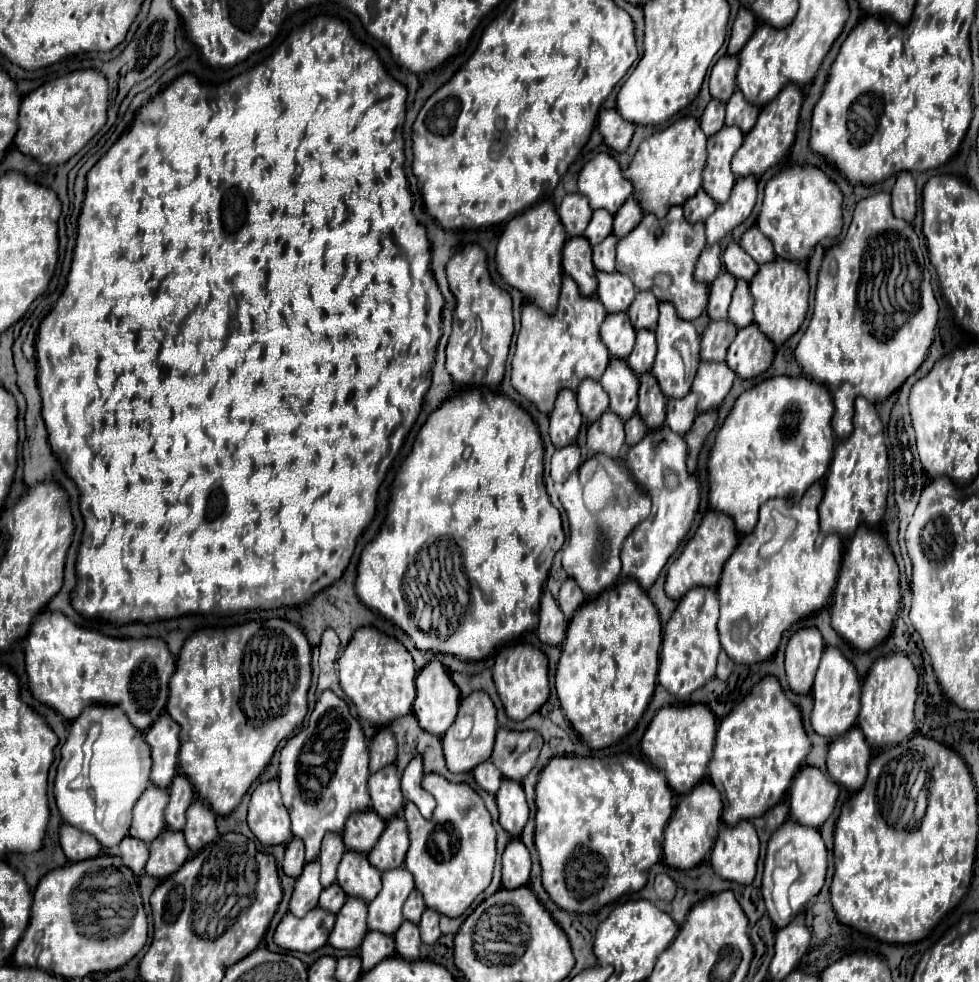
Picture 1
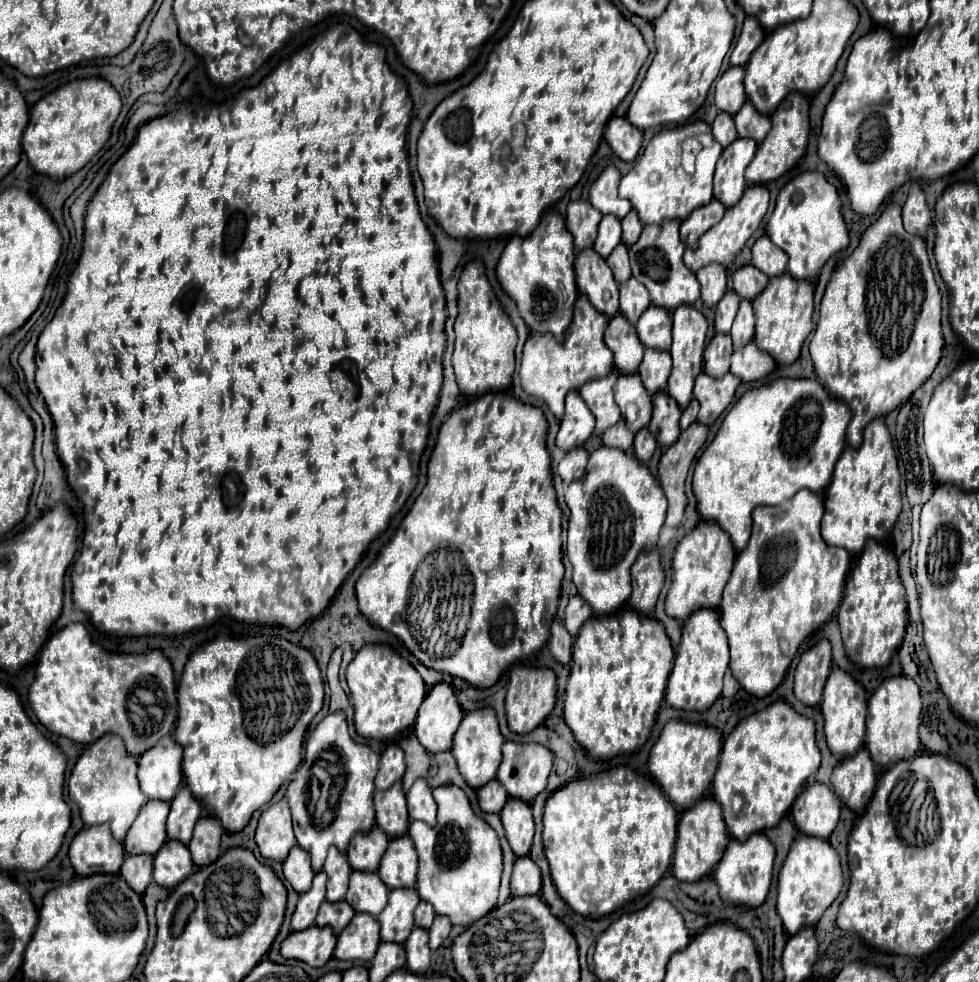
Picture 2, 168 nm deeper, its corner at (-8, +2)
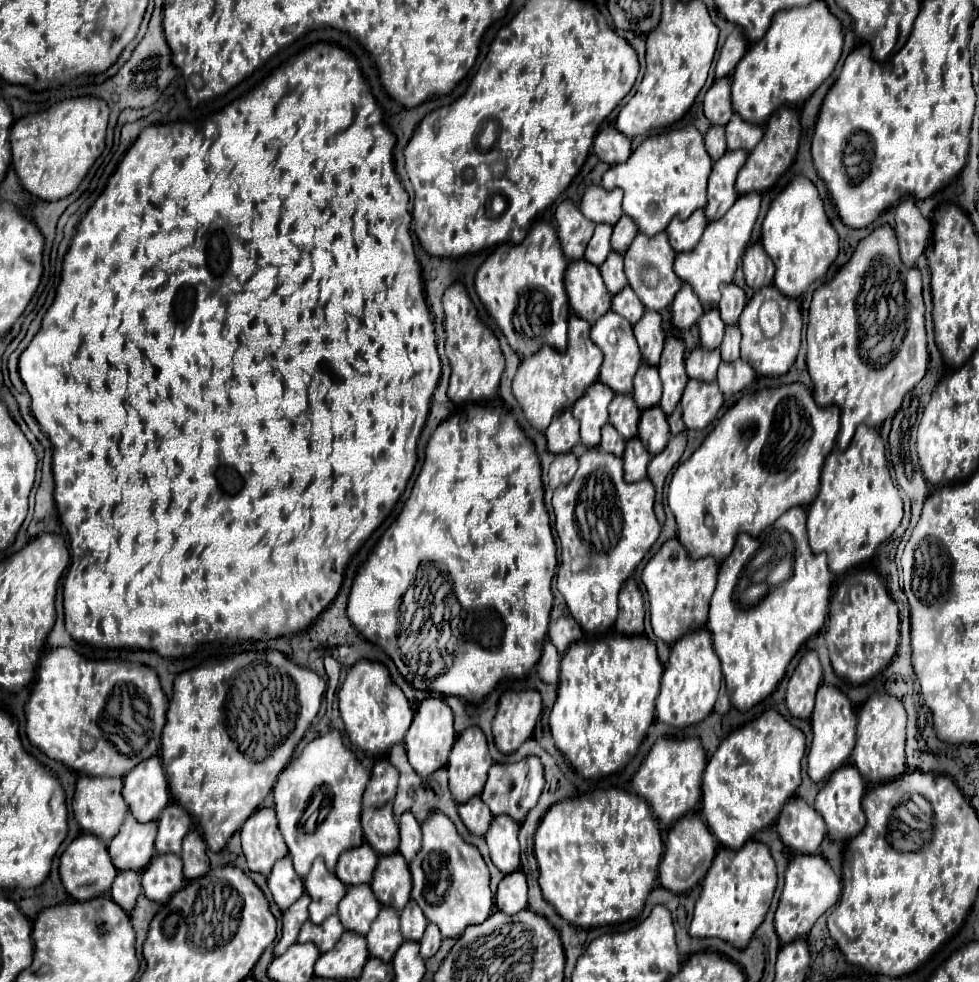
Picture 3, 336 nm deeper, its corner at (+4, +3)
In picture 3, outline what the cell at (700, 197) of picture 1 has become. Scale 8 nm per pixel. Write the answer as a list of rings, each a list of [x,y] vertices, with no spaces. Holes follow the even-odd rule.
[[[696,209],[686,221],[682,221],[678,217],[672,219],[666,233],[670,237],[670,243],[672,243],[674,251],[676,253],[692,251],[696,247],[696,243],[700,241],[706,225],[708,225],[708,219],[706,219],[704,209]]]

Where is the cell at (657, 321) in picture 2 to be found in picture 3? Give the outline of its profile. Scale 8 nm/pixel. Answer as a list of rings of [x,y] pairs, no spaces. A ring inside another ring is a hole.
[[[646,311],[642,319],[634,325],[634,335],[638,339],[642,359],[650,365],[658,365],[664,347],[664,329],[662,329],[660,313]]]

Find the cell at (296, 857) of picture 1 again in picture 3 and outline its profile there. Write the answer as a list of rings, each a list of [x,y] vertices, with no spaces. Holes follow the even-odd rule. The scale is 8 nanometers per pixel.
[[[288,855],[274,863],[272,873],[268,875],[268,887],[272,891],[276,905],[282,911],[286,911],[304,893],[304,883],[296,875],[296,871],[292,867],[292,859]]]

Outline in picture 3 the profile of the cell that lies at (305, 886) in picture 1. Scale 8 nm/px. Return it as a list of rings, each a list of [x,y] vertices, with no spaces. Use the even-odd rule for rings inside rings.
[[[304,893],[290,909],[284,911],[284,915],[282,915],[282,937],[274,947],[274,955],[282,955],[298,939],[300,927],[308,919],[308,905],[310,905],[310,895]]]

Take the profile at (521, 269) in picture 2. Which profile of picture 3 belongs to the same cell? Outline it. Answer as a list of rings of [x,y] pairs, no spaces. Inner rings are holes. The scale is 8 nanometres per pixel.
[[[536,221],[518,245],[498,245],[480,265],[476,273],[476,293],[518,357],[532,355],[542,345],[564,351],[570,315],[568,297],[564,295],[566,265],[568,261],[560,251],[556,229],[548,221]]]

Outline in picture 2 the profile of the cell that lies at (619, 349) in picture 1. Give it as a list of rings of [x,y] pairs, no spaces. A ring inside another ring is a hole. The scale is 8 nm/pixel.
[[[622,314],[610,318],[604,340],[614,354],[616,370],[636,374],[636,368],[640,366],[640,360],[644,356],[644,346],[638,340],[636,328],[628,324],[628,320]]]

